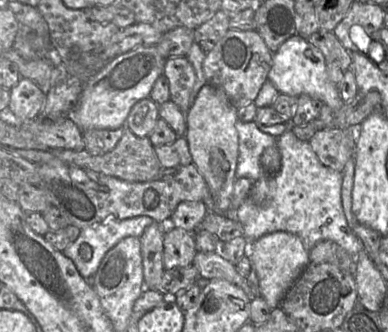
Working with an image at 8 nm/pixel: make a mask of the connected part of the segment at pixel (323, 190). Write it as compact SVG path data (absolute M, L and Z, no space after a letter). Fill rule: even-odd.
M292 129L278 137L276 144L281 154L281 169L269 178L269 205L259 206L246 197L236 210L244 237L253 242L263 235L286 231L300 237L307 251L322 240L331 240L356 257L364 247L344 215L341 202L342 172L324 166L309 142L298 139Z

